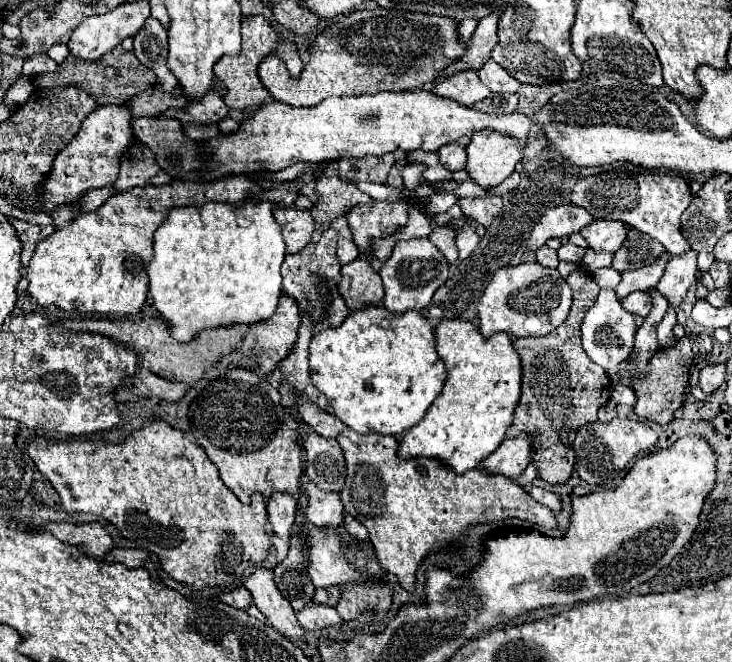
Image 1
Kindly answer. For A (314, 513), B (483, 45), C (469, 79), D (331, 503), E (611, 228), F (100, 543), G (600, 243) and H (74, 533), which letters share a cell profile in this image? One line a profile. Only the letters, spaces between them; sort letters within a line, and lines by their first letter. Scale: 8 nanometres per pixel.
A D
B
C
E G
F H

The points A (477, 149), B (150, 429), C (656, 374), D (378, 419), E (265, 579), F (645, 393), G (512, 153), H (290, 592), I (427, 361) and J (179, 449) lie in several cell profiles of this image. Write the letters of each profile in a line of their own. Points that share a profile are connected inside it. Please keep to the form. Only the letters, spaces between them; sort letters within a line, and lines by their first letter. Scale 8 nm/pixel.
A G
B J
C F
D I
E
H

